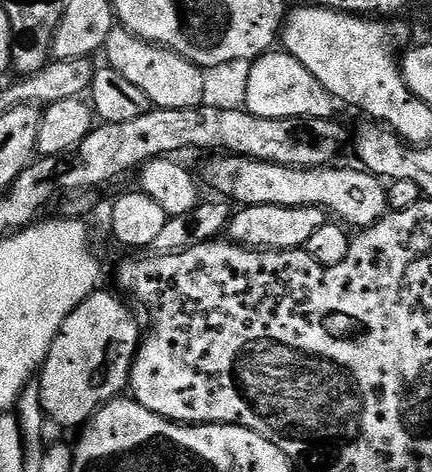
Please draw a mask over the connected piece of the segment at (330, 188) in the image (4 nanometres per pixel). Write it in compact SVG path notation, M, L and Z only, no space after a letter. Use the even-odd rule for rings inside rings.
M218 154L205 169L209 183L217 187L218 196L233 195L232 202L237 205L252 205L255 203L284 203L286 205L319 205L321 210L338 220L344 221L350 228L364 229L375 225L378 219L387 214L387 187L378 176L370 171L337 171L338 169L298 169L287 165L274 163L258 163L256 159L248 159L245 155Z

